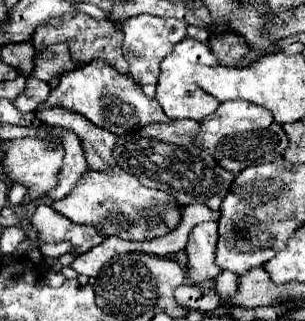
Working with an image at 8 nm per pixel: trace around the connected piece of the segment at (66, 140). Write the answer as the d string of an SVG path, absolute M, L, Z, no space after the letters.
M53 127L49 141L59 141L65 147L65 161L63 161L63 173L59 173L59 185L49 193L49 197L57 201L67 197L75 189L77 181L85 173L89 173L89 165L85 159L85 149L81 139L69 129Z

